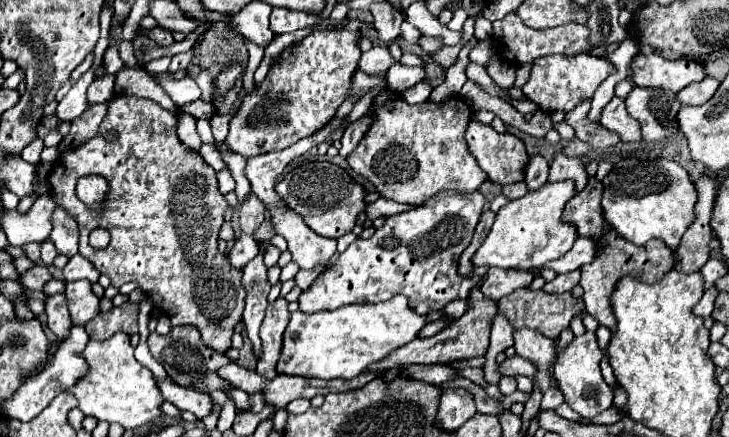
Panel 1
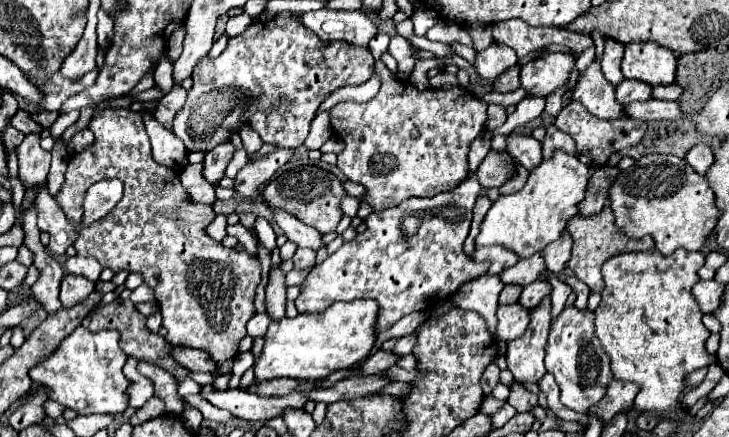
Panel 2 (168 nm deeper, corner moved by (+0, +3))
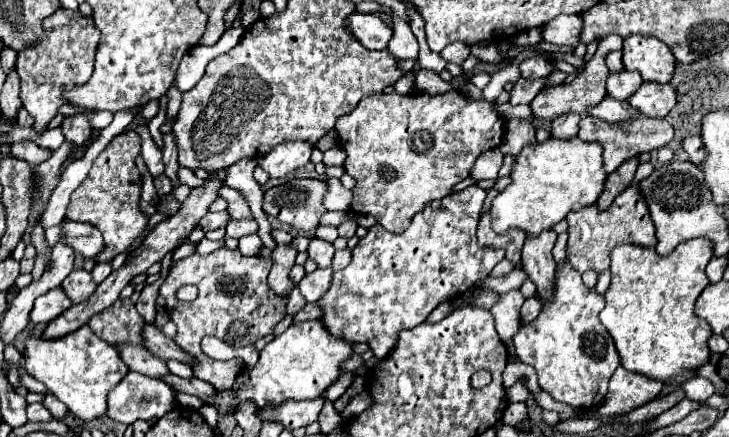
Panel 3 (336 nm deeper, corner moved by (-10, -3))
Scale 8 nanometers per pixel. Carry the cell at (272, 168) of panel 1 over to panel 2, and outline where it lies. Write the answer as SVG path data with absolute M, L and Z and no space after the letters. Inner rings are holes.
M268 204L268 208L272 210L274 214L274 220L276 224L282 228L282 232L294 242L298 244L300 248L312 248L312 250L318 250L322 246L322 234L306 224L302 224L294 214L282 210L282 208L276 208L272 204Z

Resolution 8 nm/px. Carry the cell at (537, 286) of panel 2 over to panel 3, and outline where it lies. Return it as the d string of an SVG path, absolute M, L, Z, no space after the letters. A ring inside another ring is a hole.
M534 296L532 298L526 298L526 302L520 308L520 322L522 324L532 322L532 318L536 318L538 312L540 312L540 302Z

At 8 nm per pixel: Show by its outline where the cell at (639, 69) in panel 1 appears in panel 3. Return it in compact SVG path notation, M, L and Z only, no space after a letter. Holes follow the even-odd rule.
M630 34L624 38L622 62L626 70L640 72L648 82L670 82L676 60L670 48L654 36Z

